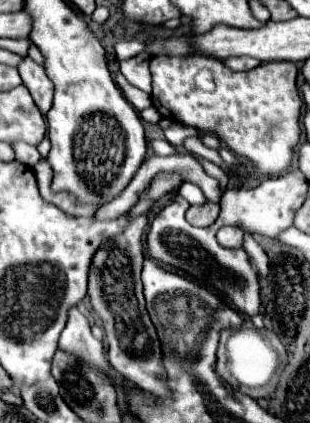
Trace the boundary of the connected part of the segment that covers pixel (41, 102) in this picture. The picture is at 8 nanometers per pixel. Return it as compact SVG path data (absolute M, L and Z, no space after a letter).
M24 56L24 60L18 64L18 72L22 74L22 82L30 90L36 106L40 108L42 114L46 114L52 106L54 94L54 84L48 78L46 70L40 64L36 64L30 56Z

